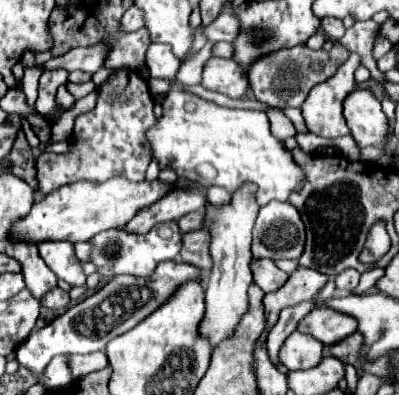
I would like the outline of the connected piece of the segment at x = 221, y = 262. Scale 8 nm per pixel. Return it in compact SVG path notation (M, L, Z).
M244 185L236 195L232 195L230 205L210 205L206 209L206 229L212 235L210 253L214 259L214 267L210 273L210 281L206 287L206 317L202 321L202 335L210 339L212 347L218 345L218 341L230 337L234 329L238 327L240 313L246 311L246 291L252 283L252 271L248 267L250 263L250 243L252 243L252 227L256 221L258 205L254 201L254 185Z

